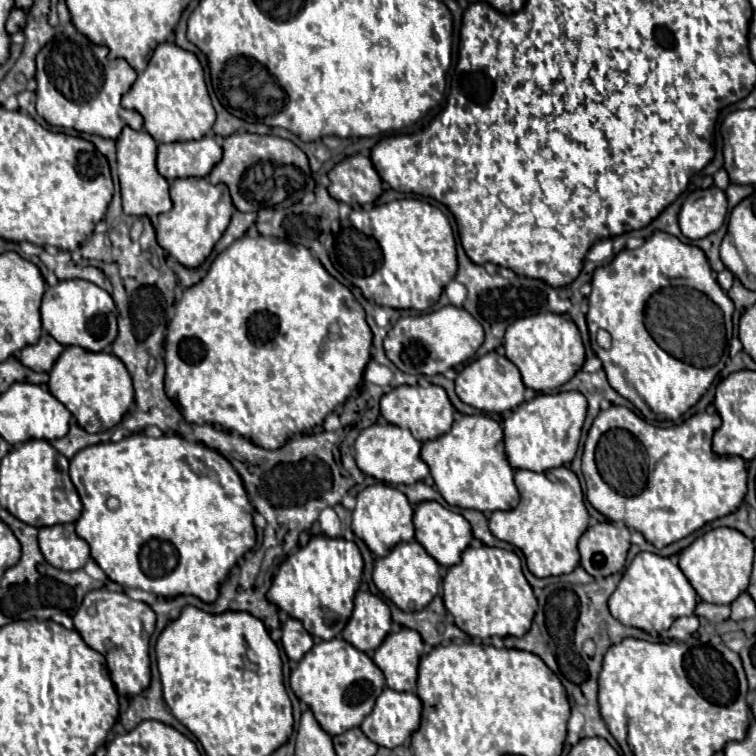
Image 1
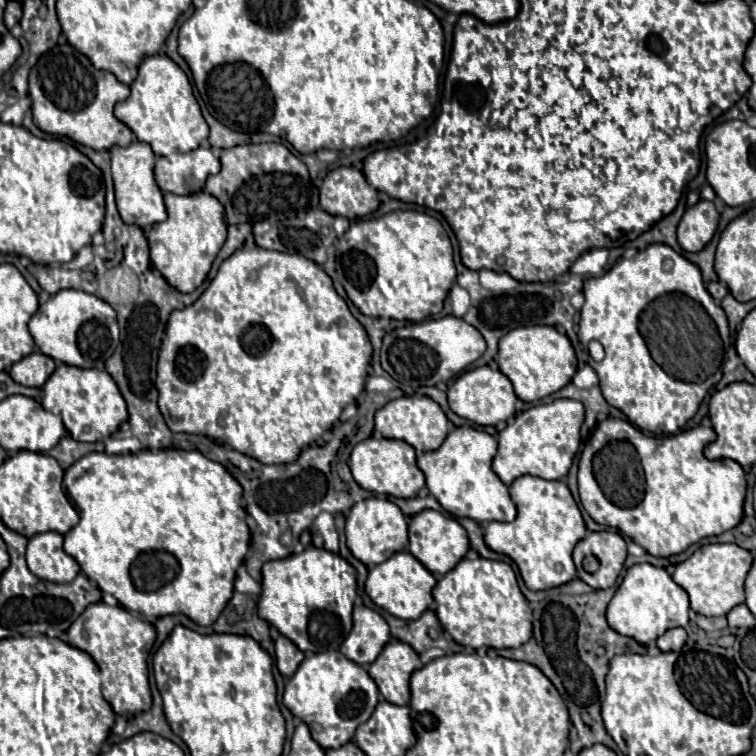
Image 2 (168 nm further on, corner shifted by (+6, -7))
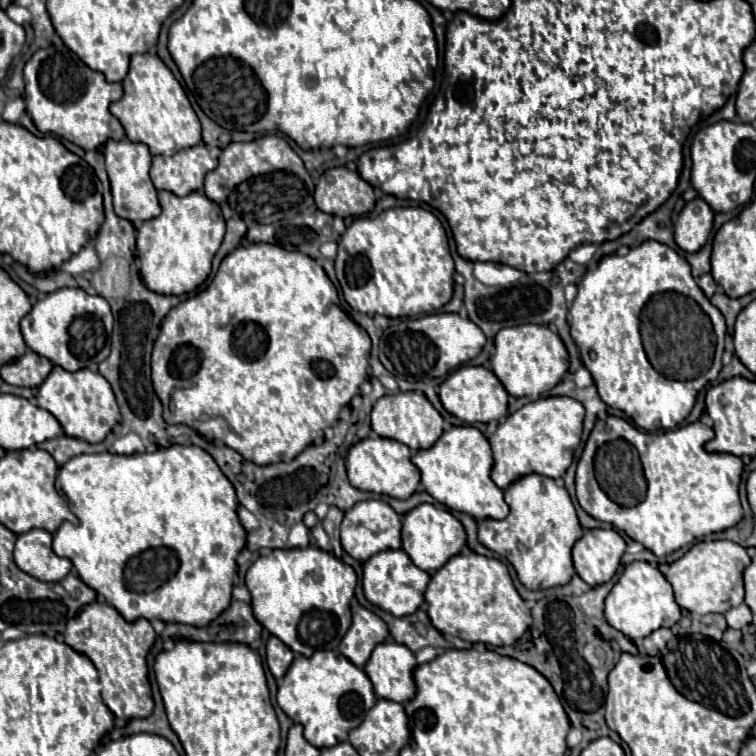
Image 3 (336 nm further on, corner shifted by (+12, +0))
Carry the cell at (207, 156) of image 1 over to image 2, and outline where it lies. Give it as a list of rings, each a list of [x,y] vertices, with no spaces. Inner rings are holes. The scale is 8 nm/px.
[[[196,148],[186,154],[162,156],[156,160],[156,182],[162,192],[188,196],[204,190],[206,178],[220,172],[220,160],[208,148]]]

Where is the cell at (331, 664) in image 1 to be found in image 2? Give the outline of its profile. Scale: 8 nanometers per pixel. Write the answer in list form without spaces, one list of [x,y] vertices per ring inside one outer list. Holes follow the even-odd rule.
[[[320,652],[302,660],[286,684],[282,702],[296,718],[308,724],[320,748],[328,750],[348,744],[356,728],[370,718],[378,702],[378,686],[362,666],[348,660],[342,652]]]

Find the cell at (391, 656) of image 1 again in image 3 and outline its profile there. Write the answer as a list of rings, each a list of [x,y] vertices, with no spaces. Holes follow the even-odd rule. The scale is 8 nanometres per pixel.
[[[384,641],[376,645],[364,671],[368,673],[378,697],[406,703],[414,697],[416,687],[412,681],[412,671],[416,667],[414,653],[396,641]]]

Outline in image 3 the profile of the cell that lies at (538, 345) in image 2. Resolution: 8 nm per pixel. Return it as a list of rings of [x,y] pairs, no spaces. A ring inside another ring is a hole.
[[[514,325],[504,327],[496,335],[496,353],[492,357],[492,371],[502,381],[504,389],[514,397],[538,399],[542,393],[550,391],[568,371],[568,351],[558,337],[546,325]]]

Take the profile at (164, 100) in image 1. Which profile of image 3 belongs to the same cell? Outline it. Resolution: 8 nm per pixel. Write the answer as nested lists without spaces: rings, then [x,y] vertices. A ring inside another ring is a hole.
[[[140,53],[132,57],[124,85],[124,97],[110,105],[110,113],[122,123],[130,141],[146,143],[152,155],[176,153],[200,143],[200,121],[172,71],[158,55]]]

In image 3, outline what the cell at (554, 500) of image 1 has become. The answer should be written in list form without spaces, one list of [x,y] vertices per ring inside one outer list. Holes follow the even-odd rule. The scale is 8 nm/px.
[[[530,473],[504,489],[504,499],[510,505],[510,515],[502,521],[484,519],[478,525],[478,541],[500,557],[506,557],[526,589],[536,591],[566,585],[574,575],[570,551],[576,539],[582,537],[582,527],[566,487],[558,485],[552,477]]]

